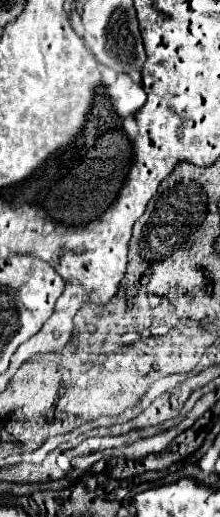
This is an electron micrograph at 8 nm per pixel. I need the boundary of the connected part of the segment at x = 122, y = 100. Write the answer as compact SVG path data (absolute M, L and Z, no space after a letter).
M119 74L119 78L109 86L109 96L121 118L133 116L147 100L141 84L135 84L129 74Z

